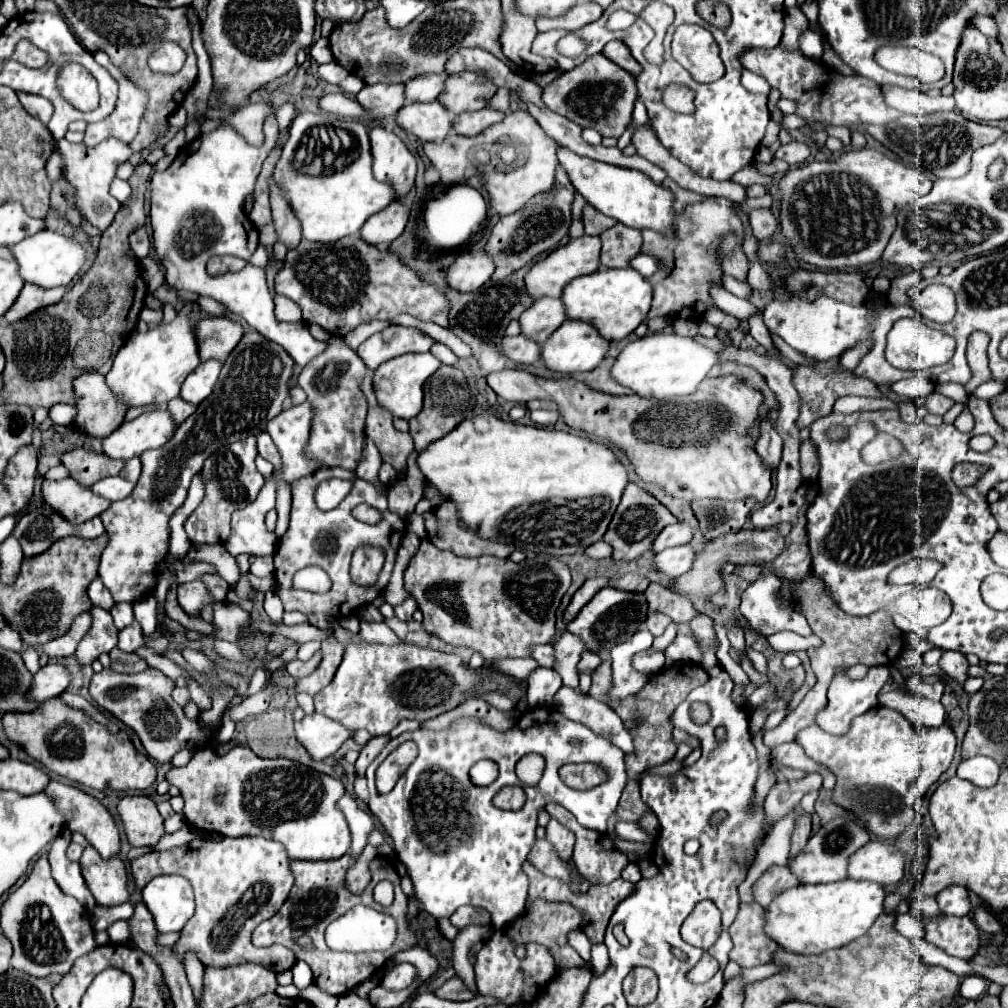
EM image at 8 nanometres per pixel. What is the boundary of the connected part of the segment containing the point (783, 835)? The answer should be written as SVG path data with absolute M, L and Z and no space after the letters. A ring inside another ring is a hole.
M800 807L792 809L782 821L778 821L774 825L774 829L768 833L766 841L762 843L762 847L758 849L758 857L756 863L750 867L745 881L739 886L739 894L741 903L752 903L754 897L752 895L752 885L756 879L760 877L762 871L766 871L772 865L788 865L788 849L790 849L790 835L794 829L794 817L798 813L804 813Z

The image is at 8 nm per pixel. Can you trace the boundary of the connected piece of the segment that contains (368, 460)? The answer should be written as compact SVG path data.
M366 437L364 441L364 453L362 453L362 459L360 459L360 465L358 465L358 475L374 485L380 485L380 479L378 479L378 469L380 469L380 453L374 445L372 439Z

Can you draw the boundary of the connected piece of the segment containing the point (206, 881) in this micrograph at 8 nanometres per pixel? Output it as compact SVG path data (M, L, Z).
M222 837L218 841L194 839L170 851L150 851L132 859L132 879L136 889L142 889L150 879L166 873L182 875L190 881L196 897L196 913L180 931L180 939L172 947L180 961L184 961L184 955L190 951L206 967L260 963L262 967L280 973L296 963L294 953L284 945L272 945L270 949L254 947L250 935L258 923L270 919L286 901L292 889L288 865L290 859L284 853L284 847L264 837Z

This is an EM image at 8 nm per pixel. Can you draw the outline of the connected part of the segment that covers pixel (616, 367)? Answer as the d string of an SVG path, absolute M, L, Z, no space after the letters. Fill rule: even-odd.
M672 331L652 333L628 343L616 357L610 375L620 385L626 385L642 399L666 399L678 395L690 395L696 391L698 383L714 367L716 353L698 345L690 337L676 335Z

